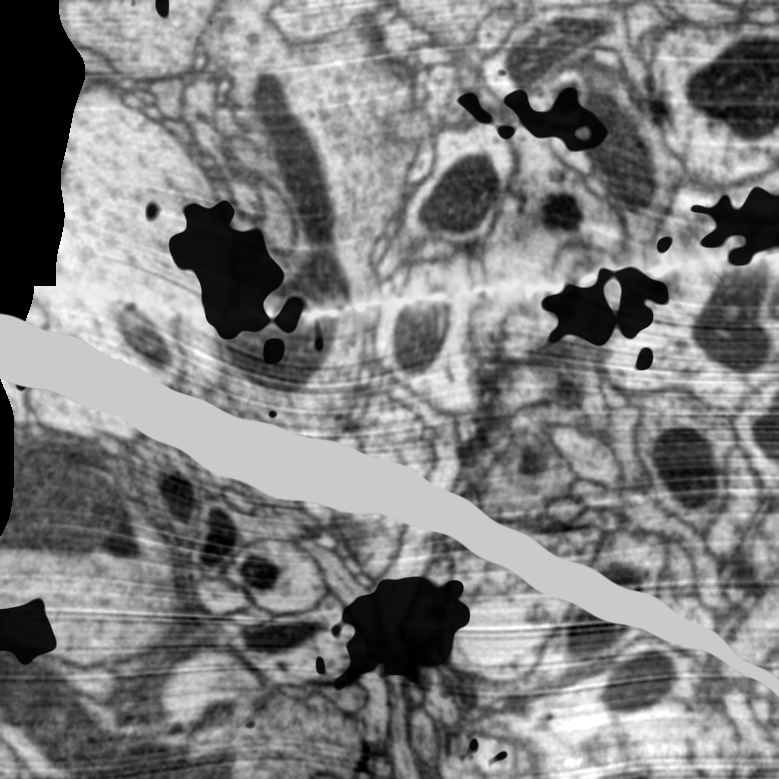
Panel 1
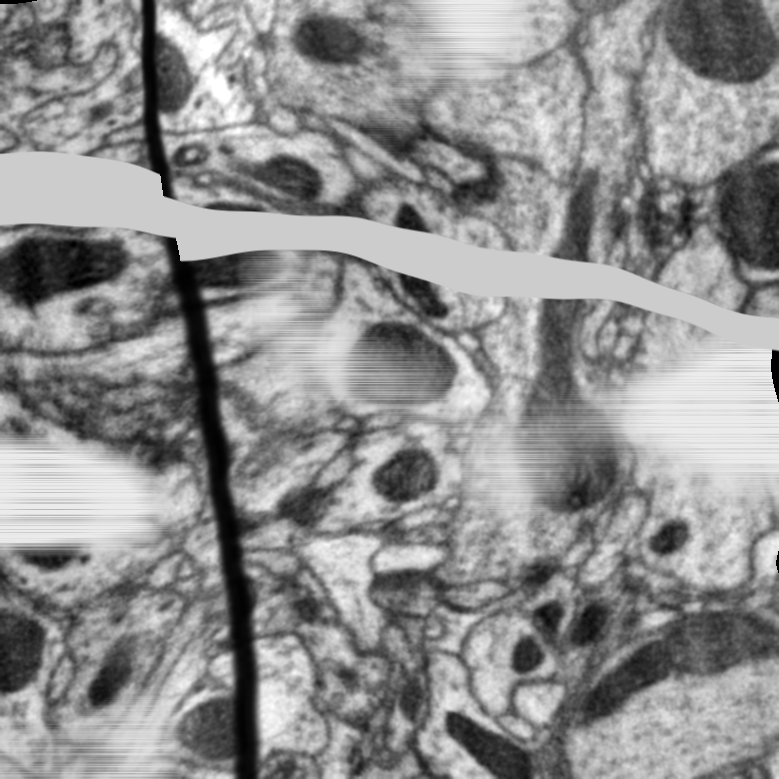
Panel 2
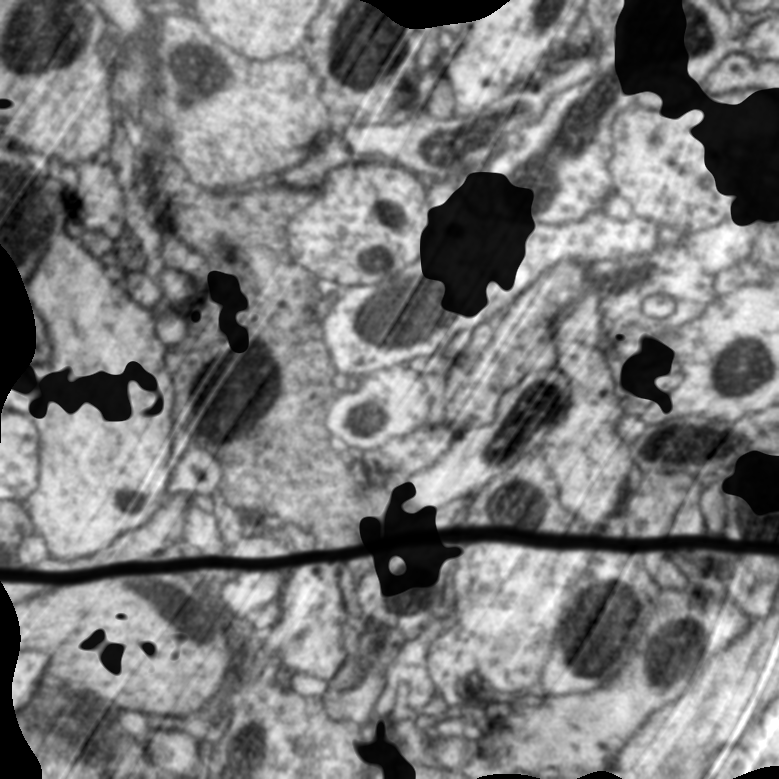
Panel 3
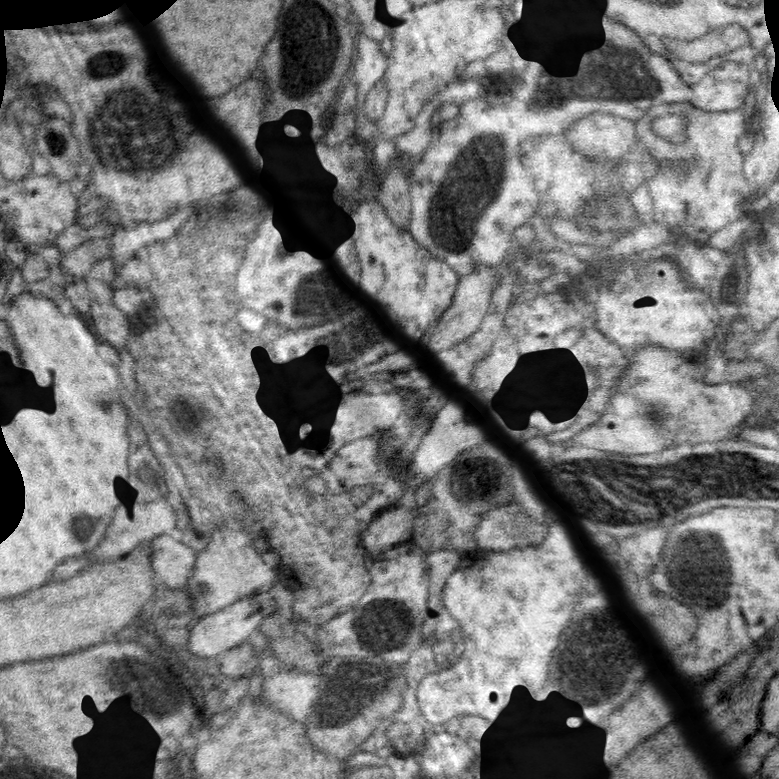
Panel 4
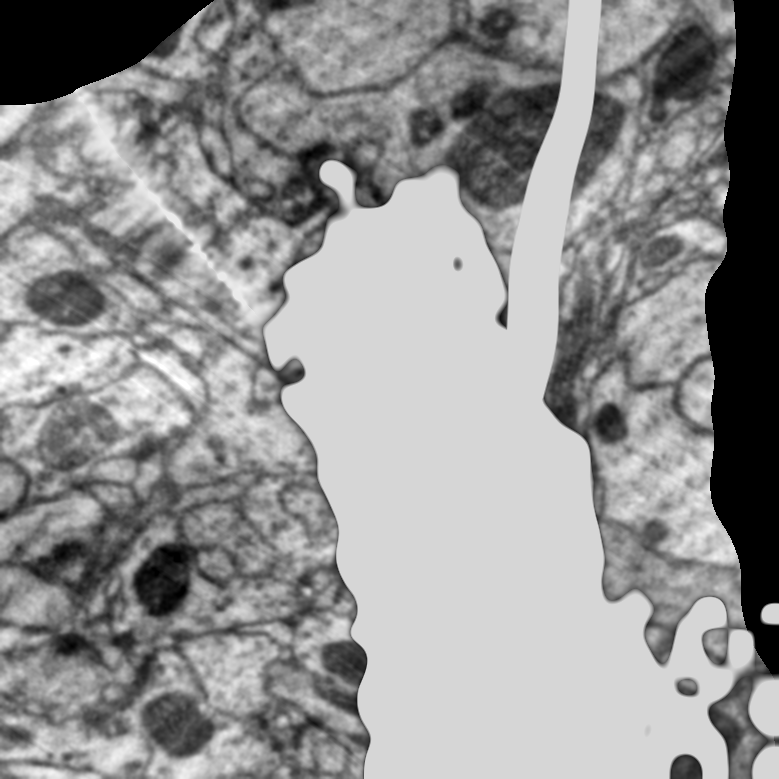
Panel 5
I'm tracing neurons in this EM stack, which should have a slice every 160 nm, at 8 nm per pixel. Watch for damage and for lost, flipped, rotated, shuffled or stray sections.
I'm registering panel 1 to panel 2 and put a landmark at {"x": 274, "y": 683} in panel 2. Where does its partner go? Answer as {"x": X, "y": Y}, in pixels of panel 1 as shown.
{"x": 479, "y": 607}

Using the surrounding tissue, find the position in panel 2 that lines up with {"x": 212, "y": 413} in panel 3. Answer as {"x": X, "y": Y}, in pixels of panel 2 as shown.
{"x": 584, "y": 466}

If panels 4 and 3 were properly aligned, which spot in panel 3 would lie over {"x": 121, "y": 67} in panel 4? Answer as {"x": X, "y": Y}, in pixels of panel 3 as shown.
{"x": 151, "y": 55}

